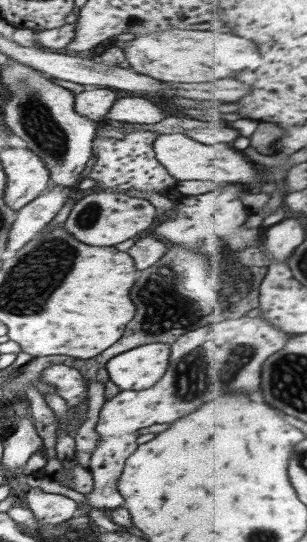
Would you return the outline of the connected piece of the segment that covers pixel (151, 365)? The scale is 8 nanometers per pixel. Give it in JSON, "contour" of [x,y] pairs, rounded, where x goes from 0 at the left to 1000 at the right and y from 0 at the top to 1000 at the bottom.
{"contour":[[[463,635],[345,666],[342,683],[391,721],[456,721],[515,705],[544,683],[550,635]]]}

